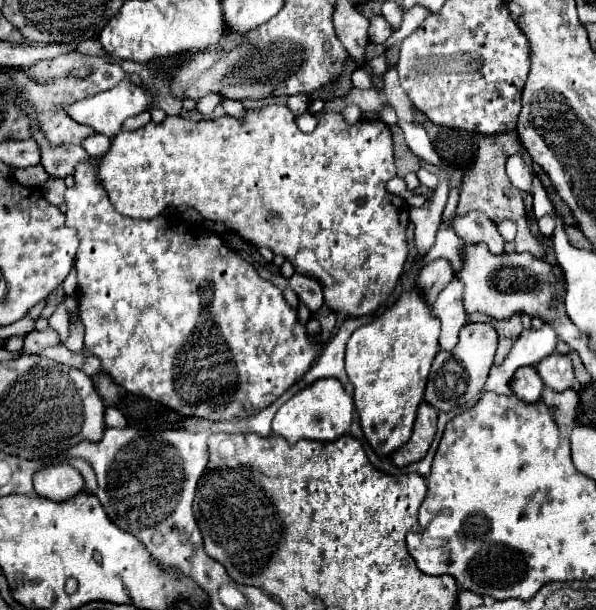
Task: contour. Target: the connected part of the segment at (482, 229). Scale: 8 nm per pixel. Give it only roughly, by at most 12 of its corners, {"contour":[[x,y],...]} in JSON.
{"contour":[[466,213],[452,229],[466,243],[504,251],[496,223],[486,213]]}

